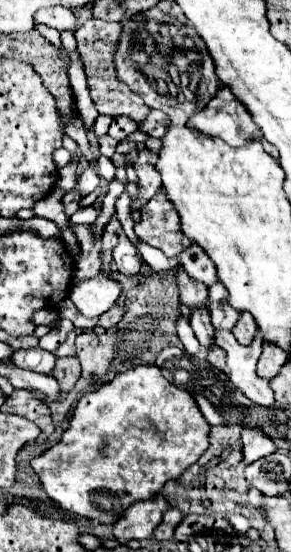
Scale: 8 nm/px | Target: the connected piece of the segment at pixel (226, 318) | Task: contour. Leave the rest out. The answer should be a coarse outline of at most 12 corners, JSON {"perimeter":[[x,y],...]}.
{"perimeter":[[210,303],[216,331],[232,331],[240,313],[230,303]]}

